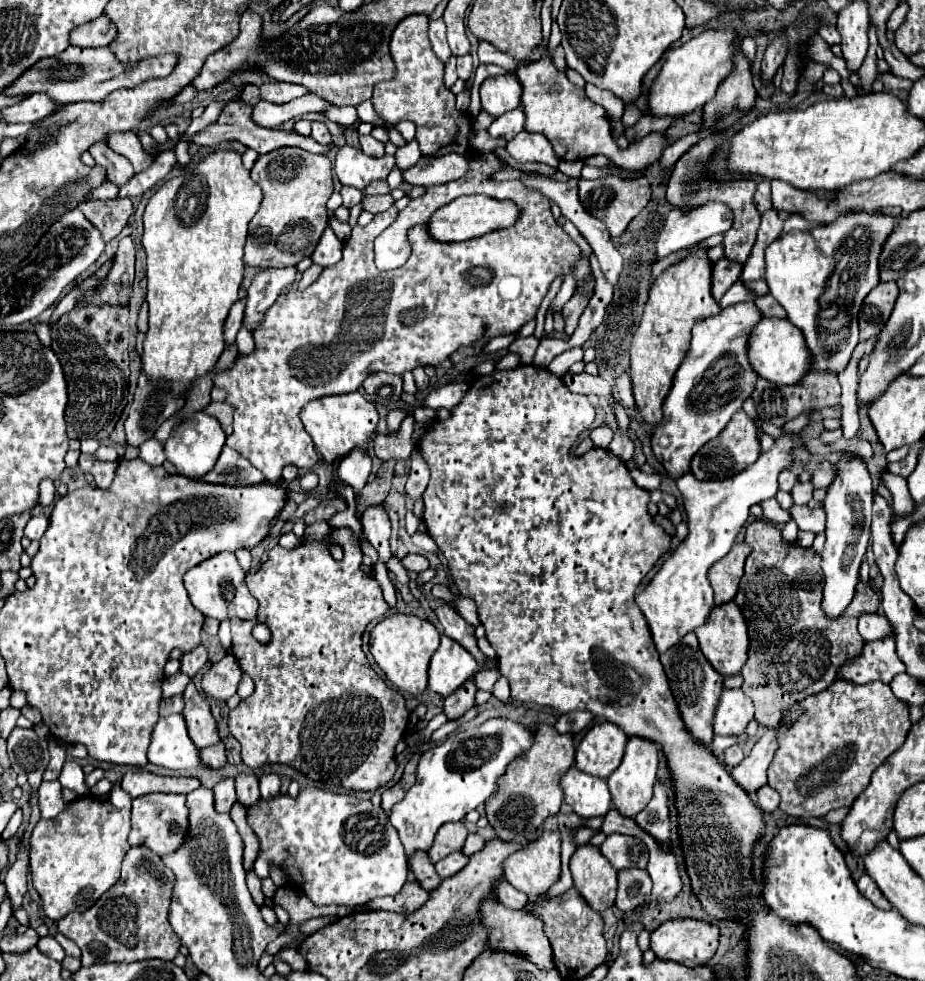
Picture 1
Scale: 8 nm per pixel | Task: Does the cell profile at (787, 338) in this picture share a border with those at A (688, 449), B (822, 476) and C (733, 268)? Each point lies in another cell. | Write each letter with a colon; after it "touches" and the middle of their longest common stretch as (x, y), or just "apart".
A: touches (746, 349)
B: apart
C: apart

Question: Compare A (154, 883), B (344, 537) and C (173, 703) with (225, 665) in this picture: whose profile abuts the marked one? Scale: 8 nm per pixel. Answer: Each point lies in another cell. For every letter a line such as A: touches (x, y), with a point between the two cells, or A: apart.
A: apart
B: touches (236, 660)
C: apart

